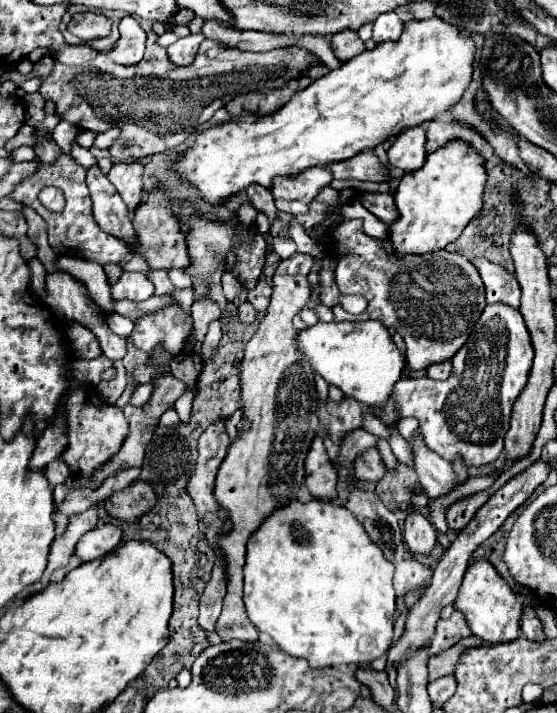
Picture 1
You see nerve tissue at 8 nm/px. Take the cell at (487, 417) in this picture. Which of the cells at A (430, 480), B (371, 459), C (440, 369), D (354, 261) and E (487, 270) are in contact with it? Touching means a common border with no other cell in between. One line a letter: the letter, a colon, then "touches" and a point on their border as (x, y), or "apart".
A: touches (432, 450)
B: apart
C: touches (440, 379)
D: touches (470, 332)
E: touches (504, 303)

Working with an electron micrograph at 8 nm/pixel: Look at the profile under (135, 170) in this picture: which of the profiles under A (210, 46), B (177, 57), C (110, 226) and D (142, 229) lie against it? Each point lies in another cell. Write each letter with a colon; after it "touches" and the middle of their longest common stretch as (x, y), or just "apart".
A: touches (126, 162)
B: apart
C: touches (119, 194)
D: touches (139, 205)

